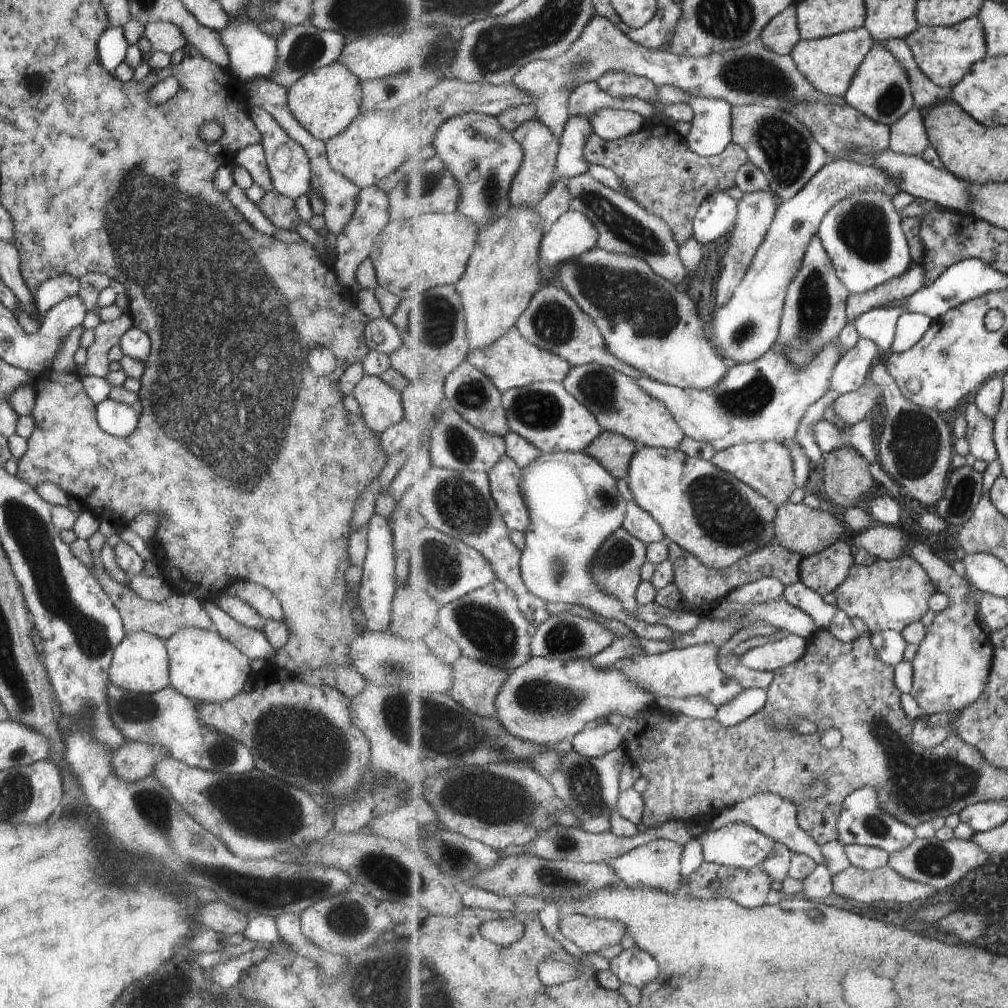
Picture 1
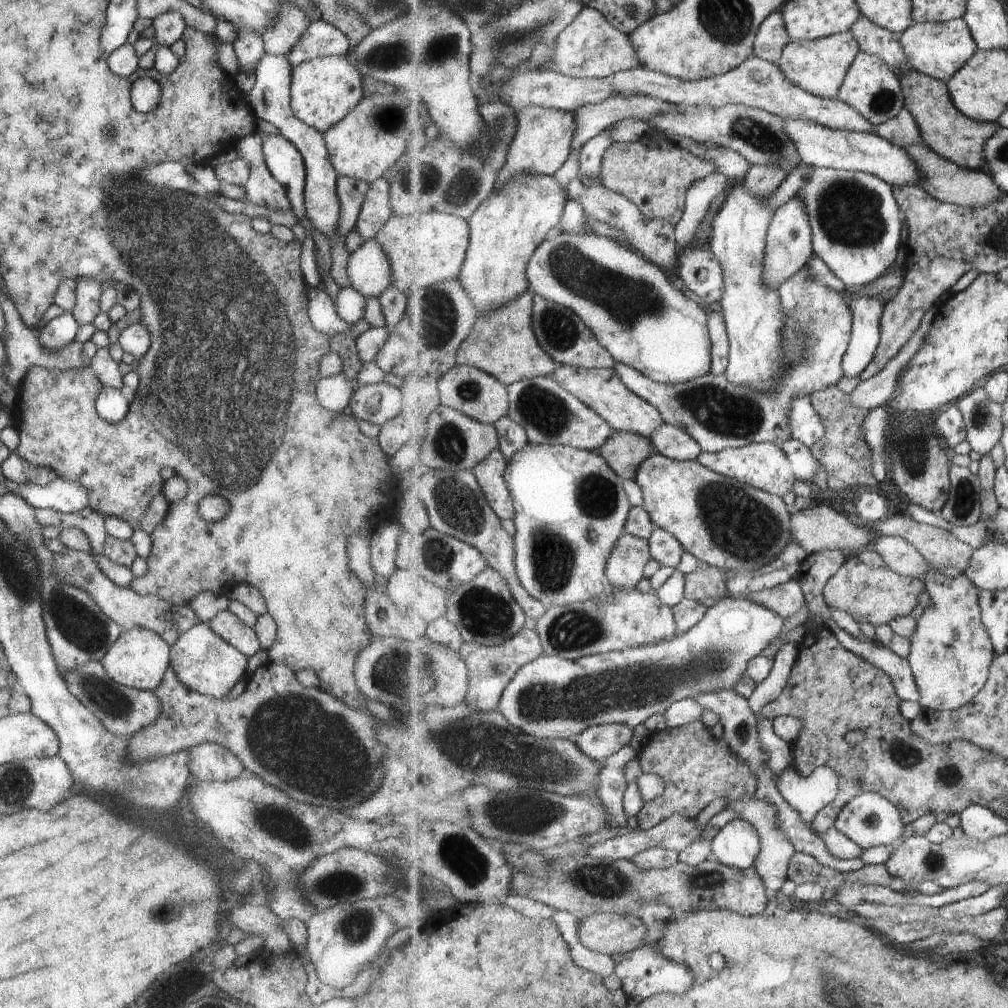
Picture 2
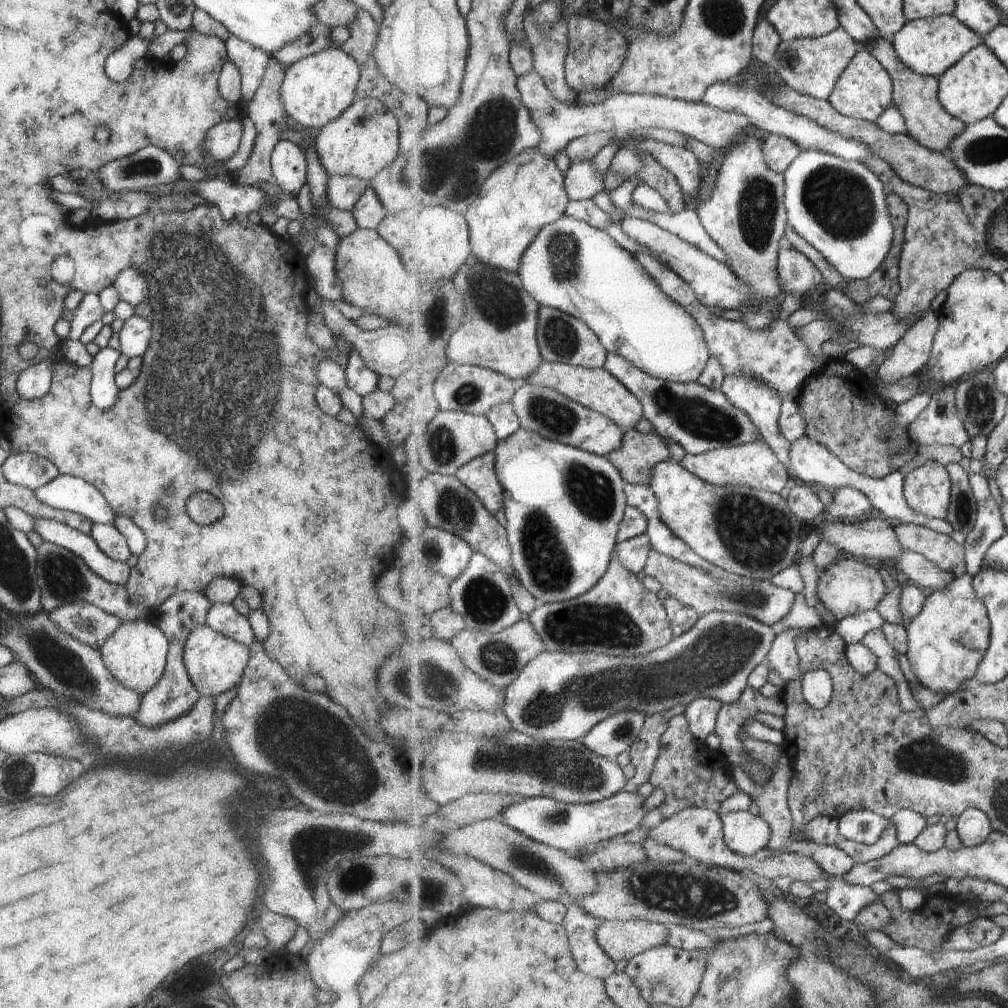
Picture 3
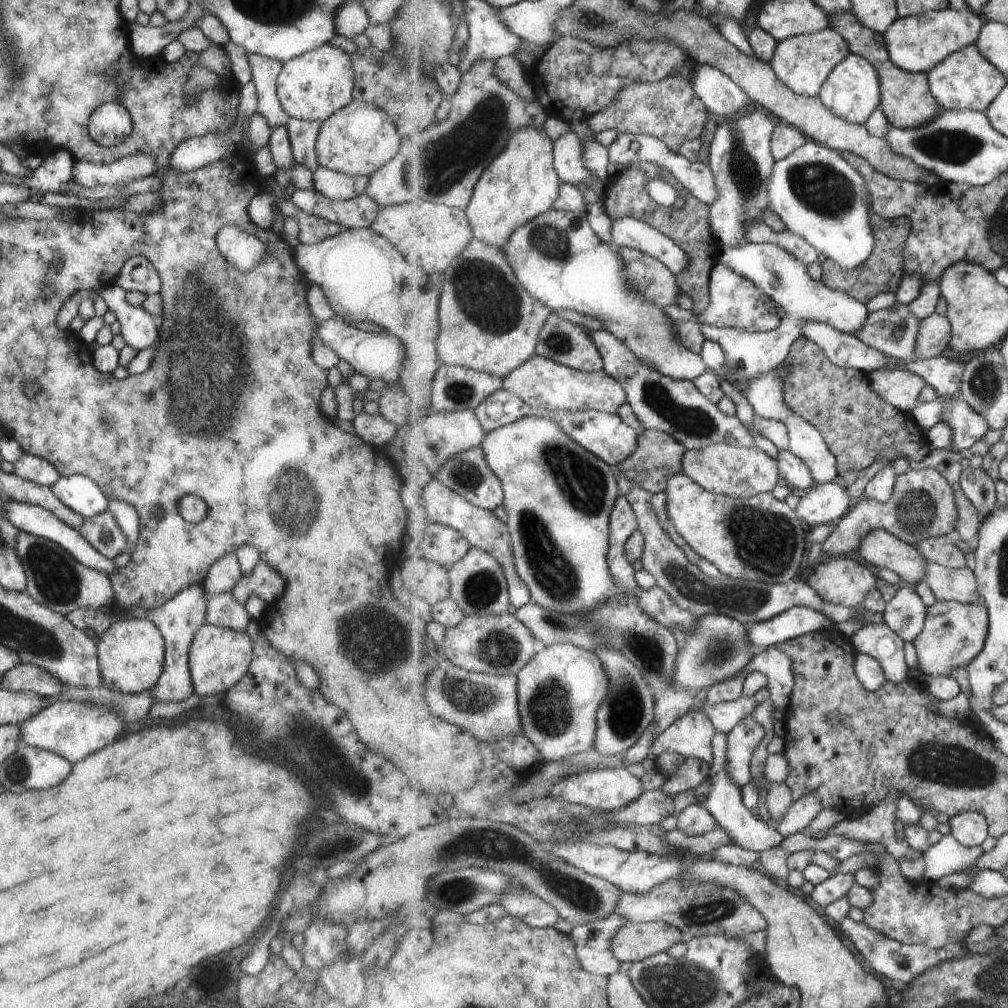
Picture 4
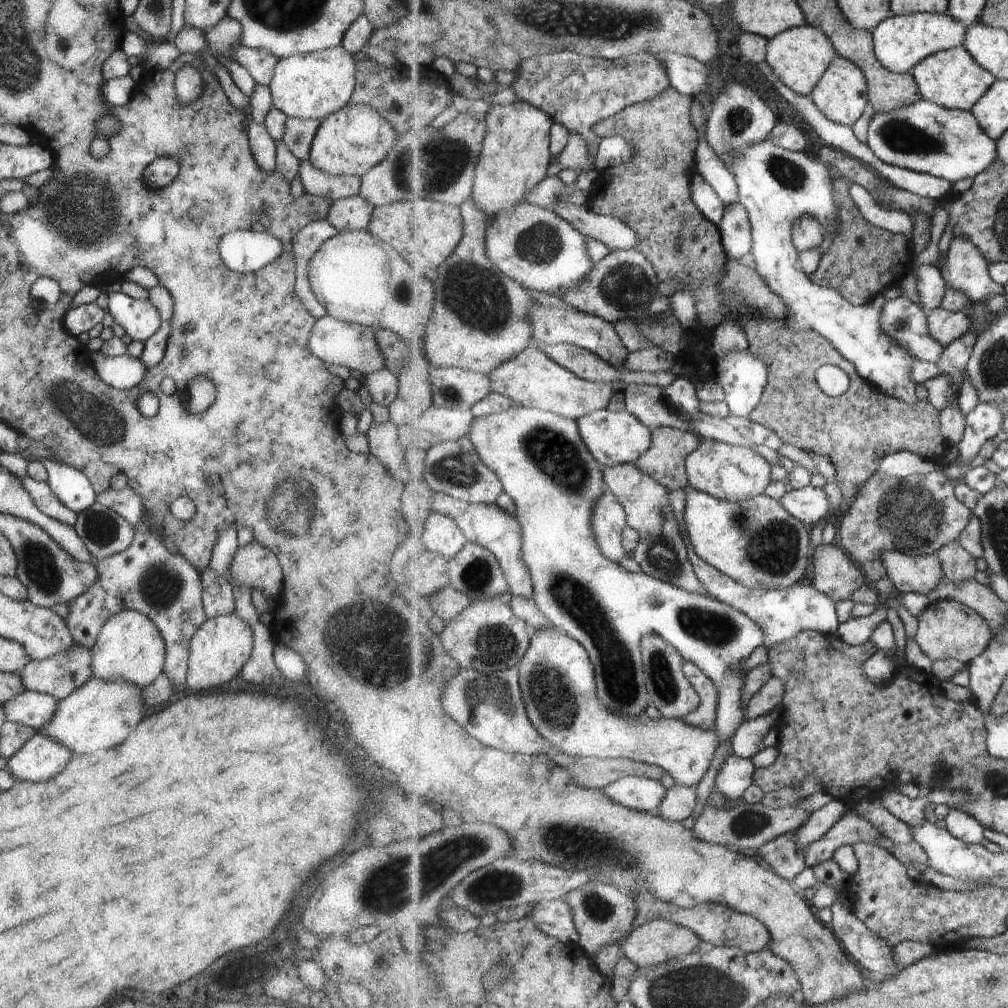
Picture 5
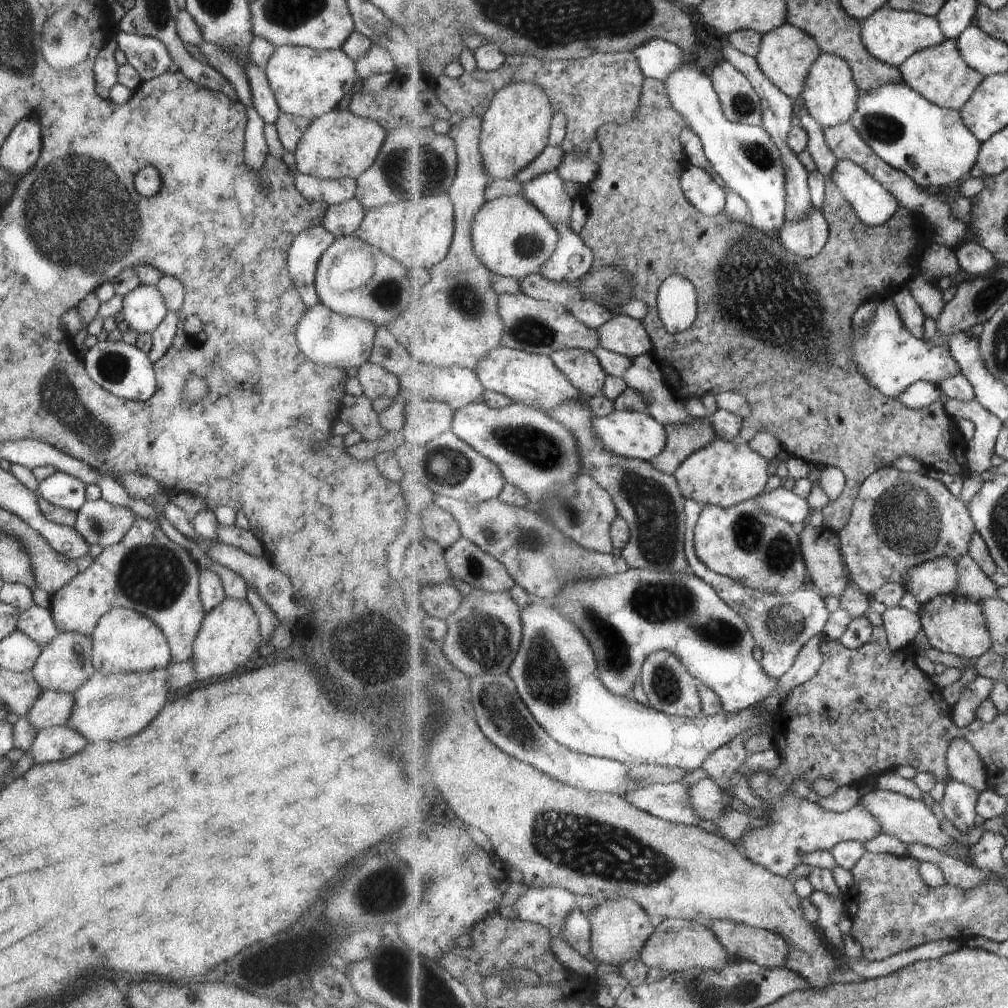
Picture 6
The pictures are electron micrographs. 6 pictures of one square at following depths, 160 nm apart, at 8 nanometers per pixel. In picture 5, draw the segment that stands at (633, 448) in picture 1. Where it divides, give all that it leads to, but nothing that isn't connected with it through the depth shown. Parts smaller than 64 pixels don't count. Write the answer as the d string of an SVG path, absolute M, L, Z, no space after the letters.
M657 427L652 429L652 433L653 446L640 456L636 465L672 491L686 489L686 458L699 448L703 438L673 427Z

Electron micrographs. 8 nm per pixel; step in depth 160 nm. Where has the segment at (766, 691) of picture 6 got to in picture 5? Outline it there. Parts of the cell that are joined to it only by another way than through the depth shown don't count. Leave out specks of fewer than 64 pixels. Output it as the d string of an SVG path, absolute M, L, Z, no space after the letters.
M513 404L509 410L493 413L484 417L475 417L472 422L468 436L473 442L484 460L485 464L489 465L499 476L504 486L504 492L510 496L516 506L515 514L520 520L522 531L524 532L524 561L532 574L534 582L536 603L543 611L543 614L550 620L553 626L560 631L564 631L569 636L577 639L585 650L588 650L589 656L592 658L594 669L596 670L596 681L598 686L598 695L601 702L605 703L615 714L625 716L639 716L641 712L646 712L646 708L651 704L648 696L648 688L646 683L646 674L644 673L644 662L642 657L642 641L647 635L662 636L669 644L672 644L679 652L685 661L700 668L713 682L718 690L718 719L715 730L720 736L720 744L724 744L724 740L730 739L735 730L743 724L745 720L744 714L744 687L746 686L746 672L744 667L748 662L748 658L764 644L764 631L752 618L743 614L741 611L735 610L732 606L721 602L719 599L711 595L704 595L688 591L671 583L662 581L661 579L652 577L645 571L640 573L629 572L619 563L614 563L612 560L605 558L597 544L593 529L592 529L592 508L596 504L596 500L606 491L607 486L604 481L602 465L592 455L589 447L584 443L584 438L580 433L580 426L575 419L565 418L564 416L555 414L551 411L541 410L538 408L524 407Z

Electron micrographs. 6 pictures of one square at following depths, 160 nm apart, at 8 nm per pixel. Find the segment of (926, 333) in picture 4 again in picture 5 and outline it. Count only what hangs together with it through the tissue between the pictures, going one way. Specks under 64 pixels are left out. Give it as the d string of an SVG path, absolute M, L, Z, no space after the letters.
M939 307L928 312L928 321L931 334L946 348L972 328L965 310L952 312Z

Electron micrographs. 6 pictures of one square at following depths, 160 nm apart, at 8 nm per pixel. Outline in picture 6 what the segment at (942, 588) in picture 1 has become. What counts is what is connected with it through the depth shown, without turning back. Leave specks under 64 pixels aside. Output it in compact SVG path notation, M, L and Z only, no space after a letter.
M961 593L941 595L922 604L920 619L922 630L933 649L966 661L977 661L992 650L993 638L982 606Z

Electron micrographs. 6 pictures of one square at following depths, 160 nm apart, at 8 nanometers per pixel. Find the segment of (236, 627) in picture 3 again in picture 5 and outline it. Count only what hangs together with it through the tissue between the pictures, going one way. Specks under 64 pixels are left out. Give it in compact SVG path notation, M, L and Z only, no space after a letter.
M205 567L200 573L202 580L202 609L207 619L234 612L233 594L225 578Z

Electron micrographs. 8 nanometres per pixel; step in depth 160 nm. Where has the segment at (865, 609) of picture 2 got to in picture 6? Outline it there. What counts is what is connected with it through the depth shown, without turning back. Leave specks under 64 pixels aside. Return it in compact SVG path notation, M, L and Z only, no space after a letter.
M805 523L799 528L800 549L802 557L809 570L811 585L816 587L823 595L835 596L841 598L845 589L851 584L848 573L848 566L845 562L844 554L841 550L840 536L837 532L832 531L829 527L815 527Z

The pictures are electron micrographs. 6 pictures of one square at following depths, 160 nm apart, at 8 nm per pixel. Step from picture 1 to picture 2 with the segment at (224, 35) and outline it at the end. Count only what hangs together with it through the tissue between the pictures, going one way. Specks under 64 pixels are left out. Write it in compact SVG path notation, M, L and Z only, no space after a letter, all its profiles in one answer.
M265 52L258 60L254 75L253 88L246 94L246 103L250 106L254 118L266 120L273 124L279 135L293 143L302 156L304 166L304 216L311 222L313 228L330 240L336 234L339 220L339 203L336 195L337 175L330 164L324 145L322 133L312 129L293 116L290 107L290 74L292 66L285 57L275 55L275 52Z

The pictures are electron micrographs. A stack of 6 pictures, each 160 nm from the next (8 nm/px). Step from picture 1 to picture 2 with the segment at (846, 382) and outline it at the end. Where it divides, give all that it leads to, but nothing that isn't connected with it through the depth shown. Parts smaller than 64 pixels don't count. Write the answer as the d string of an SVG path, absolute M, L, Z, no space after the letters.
M853 293L848 298L848 307L852 310L854 327L843 368L845 376L855 378L869 366L879 348L880 324L886 300Z

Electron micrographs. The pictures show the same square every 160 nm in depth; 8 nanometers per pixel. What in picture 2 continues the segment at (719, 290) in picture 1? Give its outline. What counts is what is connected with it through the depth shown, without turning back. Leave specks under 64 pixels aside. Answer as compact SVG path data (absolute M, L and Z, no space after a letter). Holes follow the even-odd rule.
M751 165L744 183L753 196L771 196L787 178L788 172L779 165ZM723 313L708 314L709 332L712 338L712 369L714 375L724 375L729 364L730 340Z

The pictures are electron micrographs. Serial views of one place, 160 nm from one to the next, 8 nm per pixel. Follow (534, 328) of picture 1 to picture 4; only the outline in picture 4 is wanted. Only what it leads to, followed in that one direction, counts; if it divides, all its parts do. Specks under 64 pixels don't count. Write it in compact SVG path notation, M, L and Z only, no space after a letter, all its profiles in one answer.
M552 312L541 329L536 354L583 373L603 371L604 358L586 328Z

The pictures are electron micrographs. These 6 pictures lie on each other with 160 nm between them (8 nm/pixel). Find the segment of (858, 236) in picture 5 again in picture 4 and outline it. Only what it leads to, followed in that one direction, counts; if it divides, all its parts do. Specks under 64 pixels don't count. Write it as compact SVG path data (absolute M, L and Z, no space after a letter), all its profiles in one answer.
M871 212L870 218L872 227L876 234L876 245L873 254L856 269L847 270L839 266L833 259L827 258L823 262L824 270L822 281L827 286L834 286L834 289L841 289L842 292L849 293L850 296L857 298L858 301L868 305L878 294L884 292L897 292L899 282L906 274L904 269L904 252L909 235L912 233L912 219L908 217L897 217L895 219L881 218L879 214Z

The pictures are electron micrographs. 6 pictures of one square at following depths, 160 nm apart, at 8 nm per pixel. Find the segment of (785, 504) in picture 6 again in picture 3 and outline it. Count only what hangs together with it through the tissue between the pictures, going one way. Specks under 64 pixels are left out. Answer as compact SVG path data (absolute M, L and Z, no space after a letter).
M841 488L833 491L833 502L825 508L823 517L839 520L839 518L855 518L873 510L873 502L869 496L855 488Z

